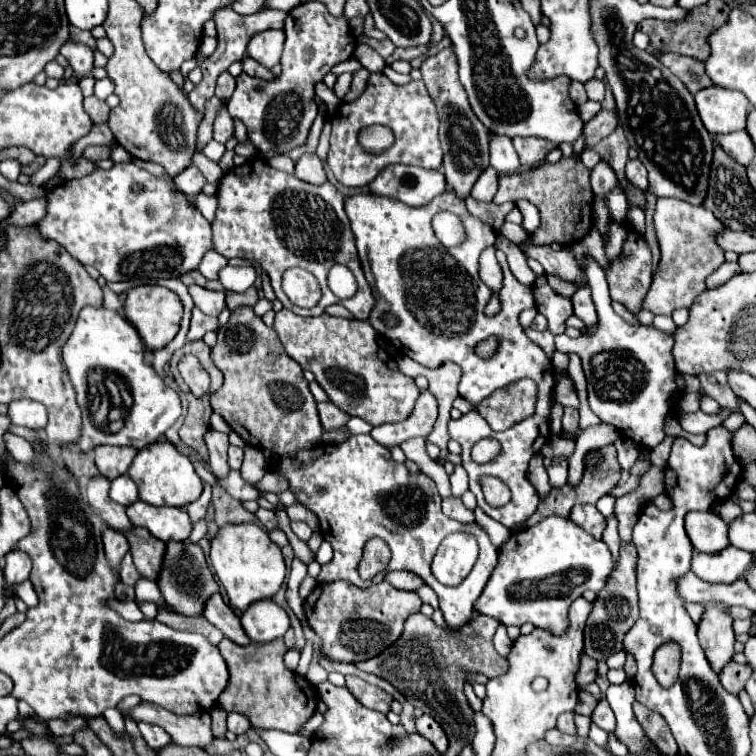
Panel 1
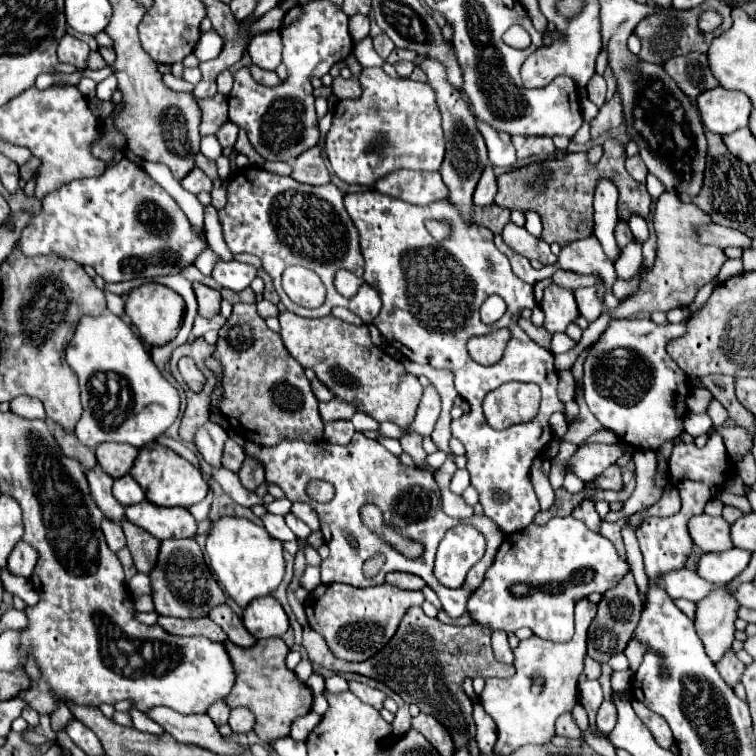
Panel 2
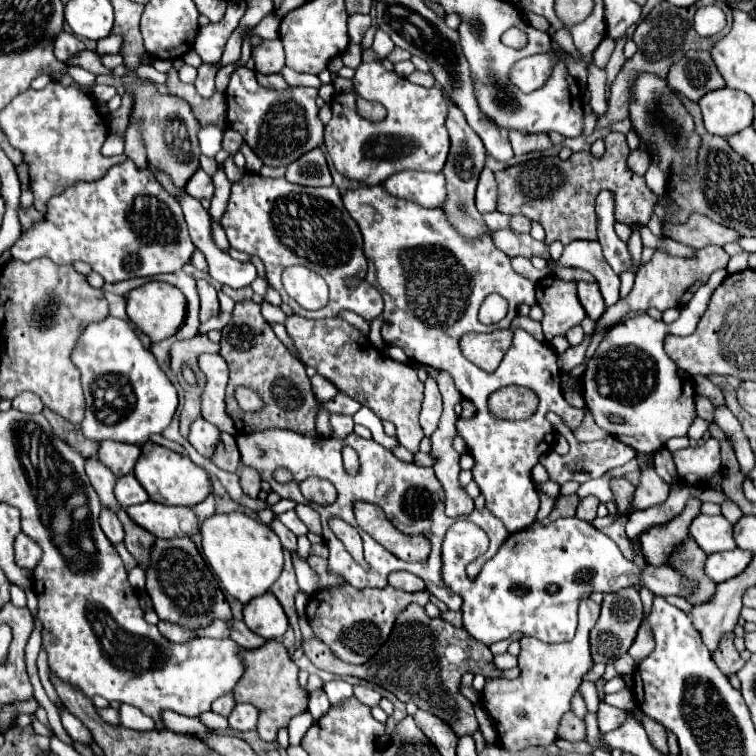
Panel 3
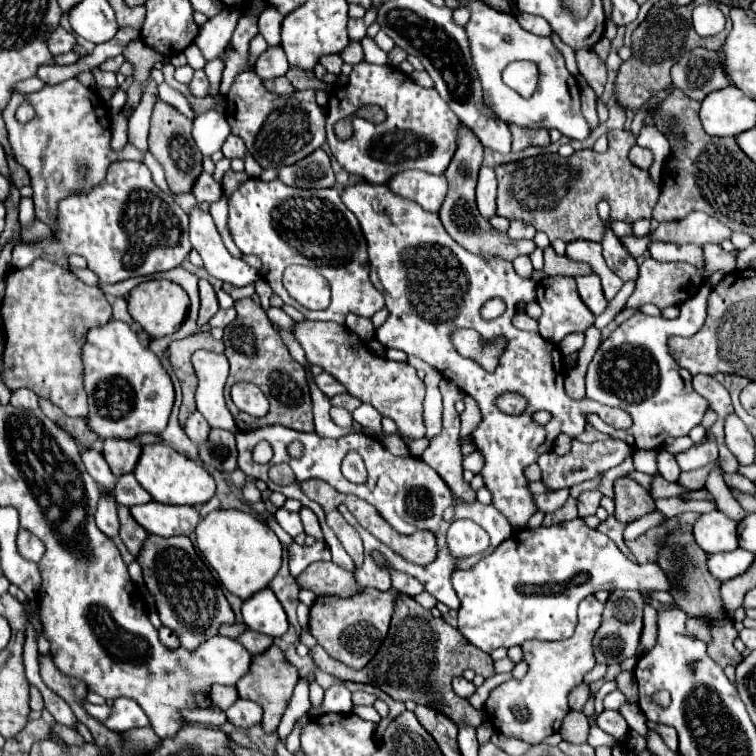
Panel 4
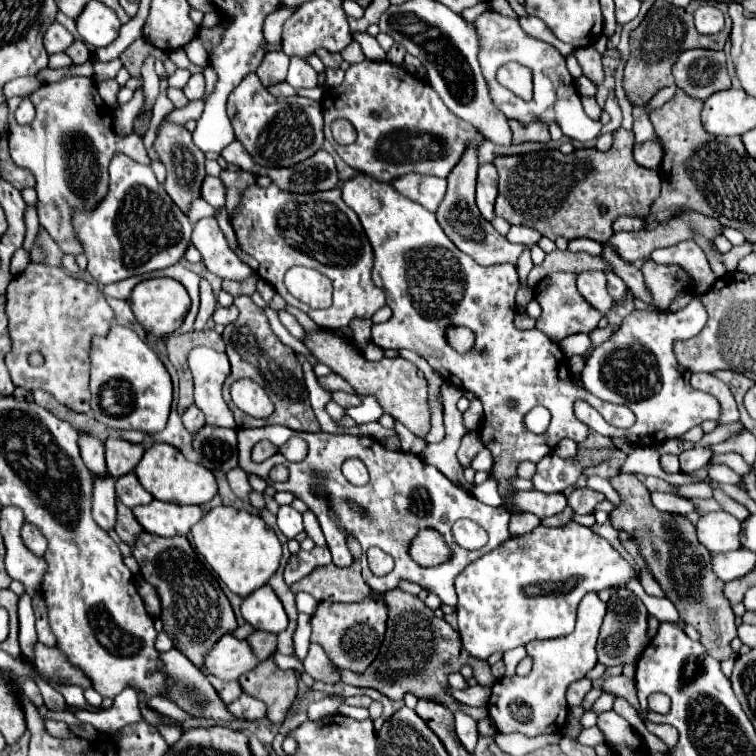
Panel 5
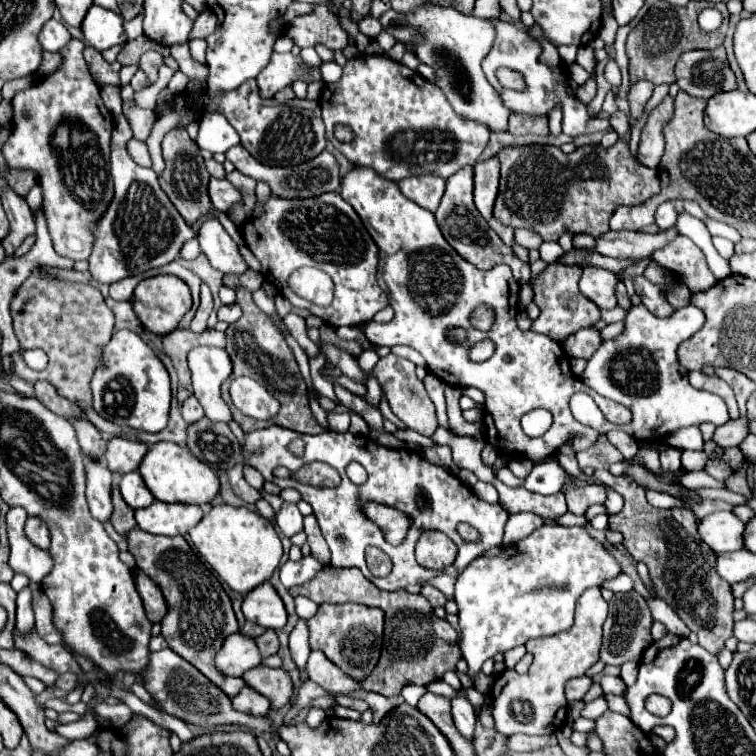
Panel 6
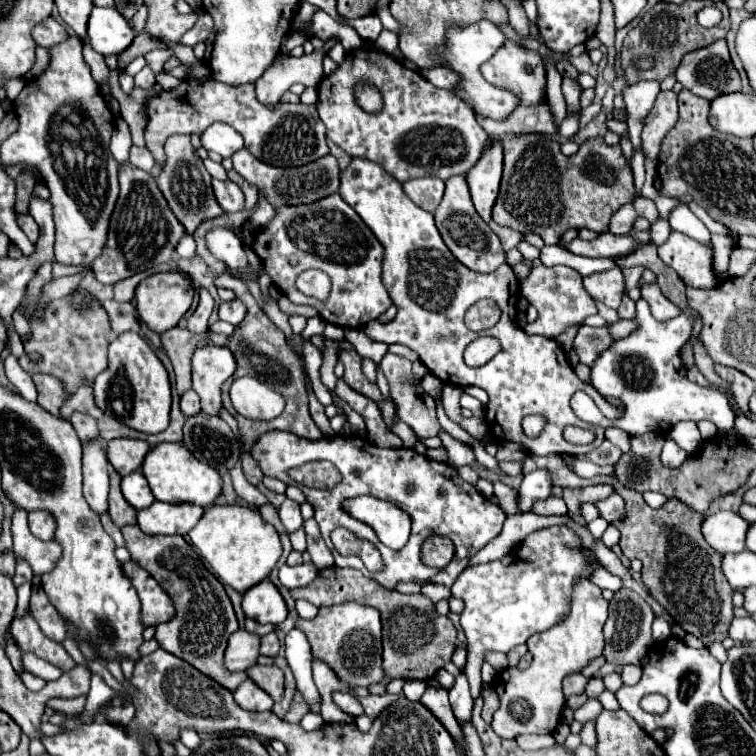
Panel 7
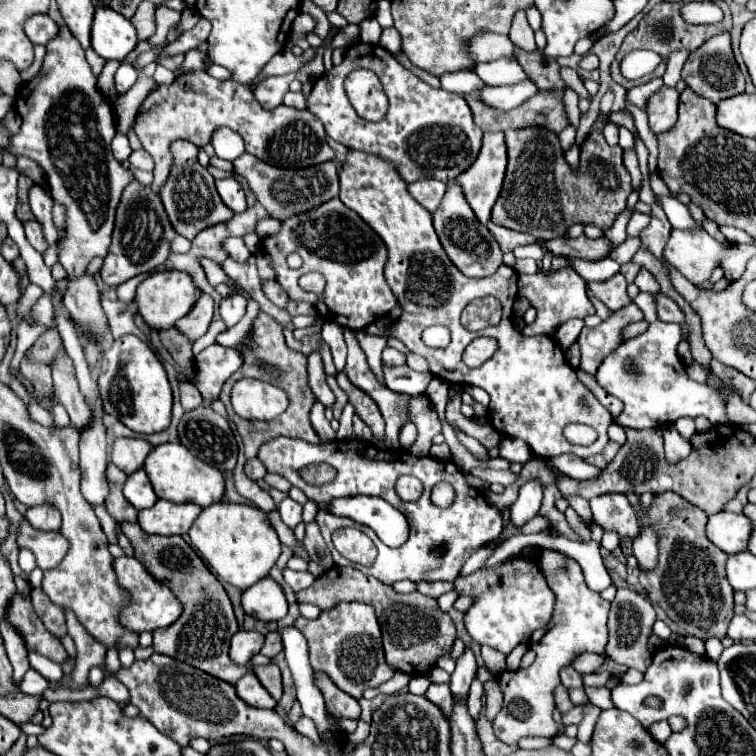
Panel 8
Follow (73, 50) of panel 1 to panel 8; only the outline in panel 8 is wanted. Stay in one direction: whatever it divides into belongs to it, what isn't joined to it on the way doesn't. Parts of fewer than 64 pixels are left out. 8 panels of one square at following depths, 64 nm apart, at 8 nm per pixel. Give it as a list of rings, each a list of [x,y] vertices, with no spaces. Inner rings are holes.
[[[40,14],[40,16],[32,16],[28,22],[26,22],[26,34],[28,38],[32,40],[32,44],[48,44],[50,40],[54,40],[54,36],[58,34],[58,24],[46,16],[46,14]]]

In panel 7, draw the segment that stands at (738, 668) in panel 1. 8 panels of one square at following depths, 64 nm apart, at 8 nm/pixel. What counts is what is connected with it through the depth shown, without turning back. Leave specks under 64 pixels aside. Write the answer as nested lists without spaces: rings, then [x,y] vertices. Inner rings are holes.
[[[528,455],[523,463],[523,475],[530,473],[537,469],[546,468],[552,474],[552,483],[554,486],[561,488],[583,488],[589,485],[595,484],[610,484],[622,498],[624,498],[626,505],[626,516],[612,522],[612,526],[616,526],[622,534],[620,538],[620,548],[622,548],[622,554],[628,556],[628,558],[638,558],[644,562],[644,568],[642,568],[642,580],[644,584],[648,586],[652,598],[662,604],[668,614],[690,634],[694,634],[700,642],[704,642],[704,646],[710,646],[714,642],[722,642],[724,638],[728,638],[728,628],[730,628],[730,622],[734,618],[732,610],[732,586],[728,584],[728,580],[724,580],[724,574],[720,572],[720,554],[706,544],[702,532],[700,532],[700,526],[702,526],[702,520],[704,516],[692,508],[688,508],[686,504],[682,502],[676,502],[676,500],[668,500],[662,508],[650,508],[644,501],[643,495],[630,488],[624,488],[624,484],[616,478],[616,476],[604,476],[604,474],[598,474],[591,479],[584,479],[577,476],[571,470],[568,469],[560,455],[548,455],[543,457],[537,457],[534,455]]]

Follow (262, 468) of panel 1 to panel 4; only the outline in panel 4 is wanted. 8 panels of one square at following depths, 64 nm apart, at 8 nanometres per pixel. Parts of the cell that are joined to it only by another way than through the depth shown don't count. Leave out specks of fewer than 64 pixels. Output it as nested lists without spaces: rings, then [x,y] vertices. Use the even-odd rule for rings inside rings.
[[[246,478],[244,482],[244,488],[242,488],[242,494],[248,502],[258,502],[260,500],[260,490],[256,488],[256,480],[254,478]]]

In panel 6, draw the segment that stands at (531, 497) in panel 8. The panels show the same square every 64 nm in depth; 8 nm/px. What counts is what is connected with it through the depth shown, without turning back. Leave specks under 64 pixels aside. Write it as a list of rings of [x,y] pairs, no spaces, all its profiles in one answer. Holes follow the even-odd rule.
[[[551,460],[534,466],[524,488],[538,494],[558,494],[564,490],[568,480],[568,472],[557,461]]]

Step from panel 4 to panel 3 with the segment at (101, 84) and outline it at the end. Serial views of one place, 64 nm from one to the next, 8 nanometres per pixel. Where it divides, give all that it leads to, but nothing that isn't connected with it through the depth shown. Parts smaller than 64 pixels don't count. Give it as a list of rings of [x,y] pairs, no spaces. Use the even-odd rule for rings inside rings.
[[[84,50],[80,56],[76,56],[76,60],[68,62],[68,64],[78,64],[78,66],[86,68],[88,72],[92,72],[92,74],[96,74],[96,76],[100,76],[100,74],[110,74],[110,72],[104,68],[104,64],[100,62],[100,56],[96,54],[96,50]]]

